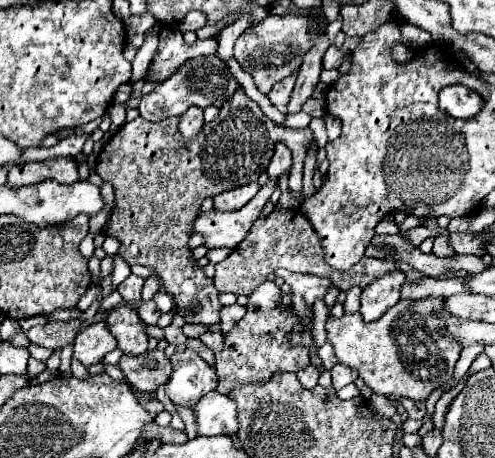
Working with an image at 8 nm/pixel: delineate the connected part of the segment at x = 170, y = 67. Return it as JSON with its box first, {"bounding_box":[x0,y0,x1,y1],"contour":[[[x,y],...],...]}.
{"bounding_box":[146,28,218,82],"contour":[[[164,28],[160,32],[158,54],[152,60],[150,76],[146,80],[162,82],[162,80],[170,78],[184,62],[188,62],[192,58],[198,58],[198,56],[216,54],[216,48],[218,48],[216,38],[196,40],[192,46],[188,46],[178,28]]]}

